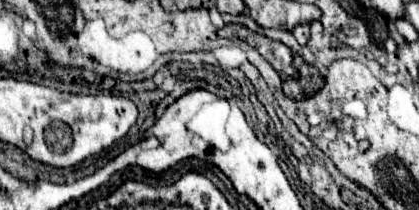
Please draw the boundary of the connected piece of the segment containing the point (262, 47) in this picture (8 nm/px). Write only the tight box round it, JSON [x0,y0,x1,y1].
[251,33,299,77]

